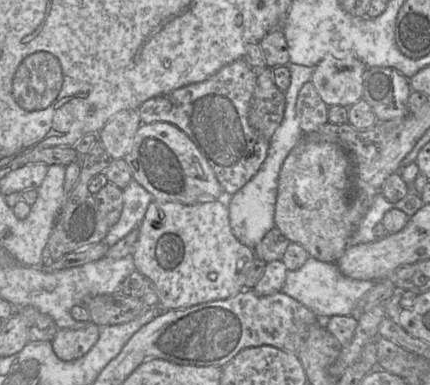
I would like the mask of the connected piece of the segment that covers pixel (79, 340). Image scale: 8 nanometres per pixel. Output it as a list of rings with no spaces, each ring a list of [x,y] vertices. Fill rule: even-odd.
[[[89,321],[83,328],[58,329],[52,343],[56,356],[63,361],[72,361],[86,354],[99,338],[100,327]]]

